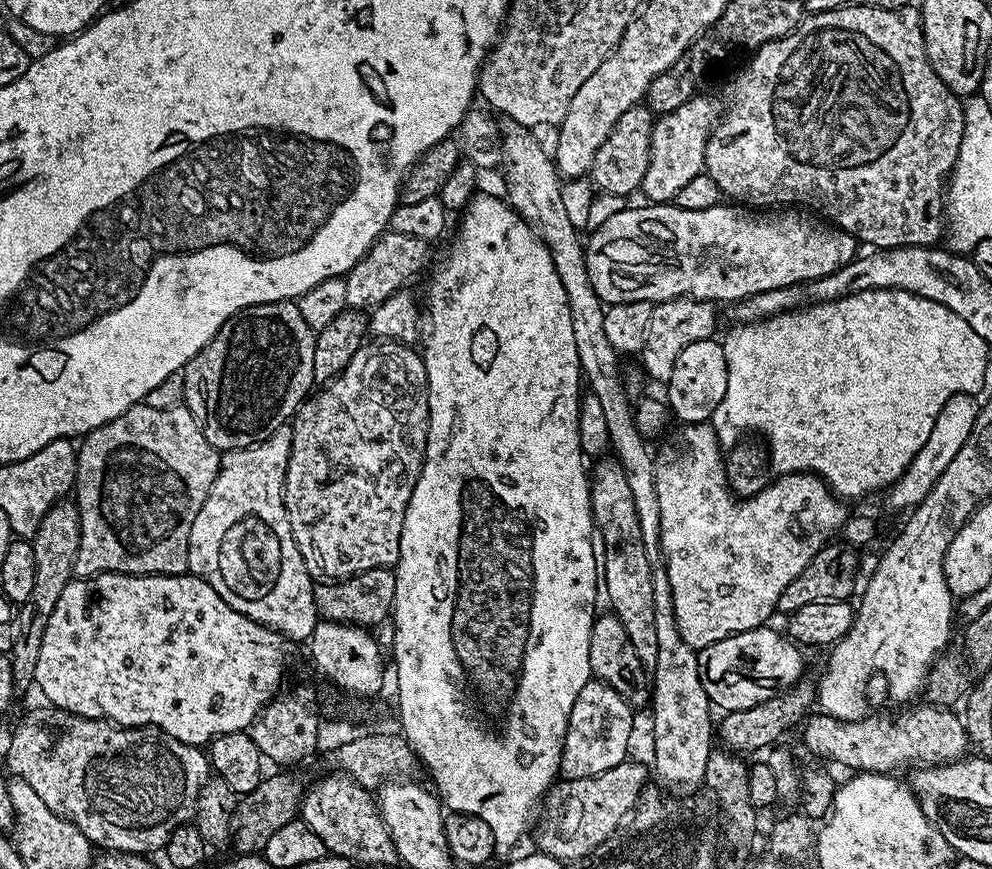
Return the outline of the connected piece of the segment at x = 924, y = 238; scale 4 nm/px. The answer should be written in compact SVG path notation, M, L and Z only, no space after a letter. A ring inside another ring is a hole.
M850 6L849 8L839 8L838 10L826 10L825 12L813 12L805 15L800 25L797 26L792 33L786 34L780 40L766 42L764 45L755 49L751 53L752 61L741 70L736 76L736 81L732 84L732 89L728 92L728 109L723 109L722 115L719 117L718 123L712 129L712 133L708 135L706 142L706 158L704 159L704 172L710 178L714 178L714 182L718 182L721 193L729 201L735 202L740 206L751 206L756 210L768 210L773 206L799 206L804 210L811 210L815 215L825 219L829 224L849 232L851 236L856 237L861 245L872 244L873 249L881 248L922 248L932 246L937 243L936 240L945 235L946 232L946 185L952 174L952 167L956 165L958 158L958 150L962 146L962 134L964 133L964 104L961 97L955 96L953 92L949 92L947 86L942 82L942 78L938 78L938 74L934 74L934 70L928 61L926 54L926 46L924 45L924 31L920 25L920 9L916 6L905 6L903 8L871 8L870 6Z

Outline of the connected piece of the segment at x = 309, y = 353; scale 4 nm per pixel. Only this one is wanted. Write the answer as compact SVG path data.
M279 300L273 304L251 304L230 317L214 334L214 338L194 358L190 358L182 371L186 382L184 404L194 414L206 442L223 454L236 448L270 438L270 434L285 427L299 412L301 404L313 391L314 342L316 332L306 326L302 310L298 310L296 300Z

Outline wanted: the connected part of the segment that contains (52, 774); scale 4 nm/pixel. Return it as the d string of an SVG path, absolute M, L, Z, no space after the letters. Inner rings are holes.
M43 707L26 713L13 730L7 771L26 782L54 814L78 826L97 849L159 853L170 834L195 817L198 794L210 778L210 761L197 745L178 742L160 728L122 728L111 720L87 720L61 708Z

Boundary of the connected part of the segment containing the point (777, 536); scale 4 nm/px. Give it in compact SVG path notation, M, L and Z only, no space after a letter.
M681 423L679 427L680 429L677 432L669 431L663 437L663 440L665 439L664 445L658 450L655 449L653 478L657 488L659 517L661 519L661 554L664 558L666 574L669 575L678 632L690 647L699 650L718 642L722 638L730 638L739 632L754 630L767 625L769 623L768 615L777 611L776 603L778 598L782 598L782 590L786 590L786 586L790 586L790 582L794 582L794 578L798 578L798 574L802 574L802 570L806 570L806 566L815 558L816 553L841 531L845 521L850 516L850 512L844 509L845 501L837 496L819 476L813 476L810 472L791 472L789 476L777 475L776 481L773 484L772 481L765 483L764 488L758 494L740 499L733 494L728 476L724 472L726 456L720 447L720 440L716 437L716 432L711 423Z

